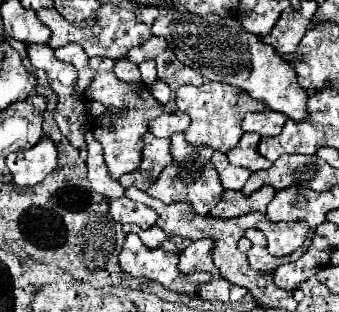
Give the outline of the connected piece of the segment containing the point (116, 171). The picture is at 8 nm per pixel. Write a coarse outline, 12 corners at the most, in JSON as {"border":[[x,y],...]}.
{"border":[[89,59],[88,101],[113,105],[93,137],[113,179],[141,165],[141,137],[163,113],[145,83],[125,83],[115,61]]}

